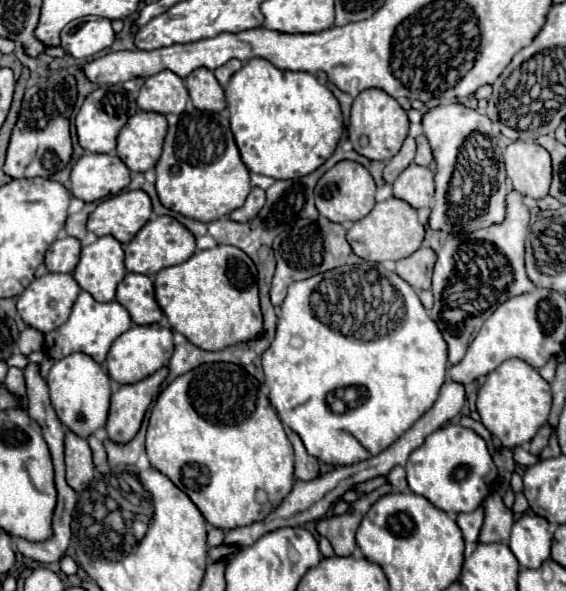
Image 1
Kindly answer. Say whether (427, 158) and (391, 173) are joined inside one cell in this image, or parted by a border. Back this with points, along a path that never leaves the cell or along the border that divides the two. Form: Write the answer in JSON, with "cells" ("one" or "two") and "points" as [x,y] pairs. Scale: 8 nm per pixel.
{"cells":"two","points":[[414,163],[417,149],[415,135]]}

